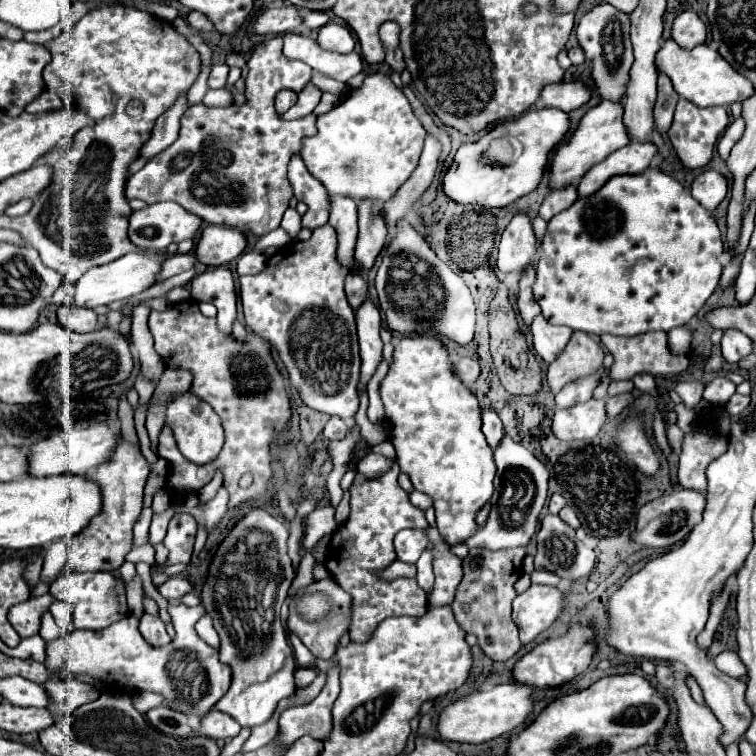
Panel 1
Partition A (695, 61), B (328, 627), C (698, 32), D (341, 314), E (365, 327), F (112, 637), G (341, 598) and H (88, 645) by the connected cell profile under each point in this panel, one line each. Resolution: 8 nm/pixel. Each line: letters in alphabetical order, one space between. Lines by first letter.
A
B G
C
D
E
F H

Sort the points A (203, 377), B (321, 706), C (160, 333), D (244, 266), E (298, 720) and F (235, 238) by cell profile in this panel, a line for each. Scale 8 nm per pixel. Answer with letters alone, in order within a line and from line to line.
A C
B E
D
F

